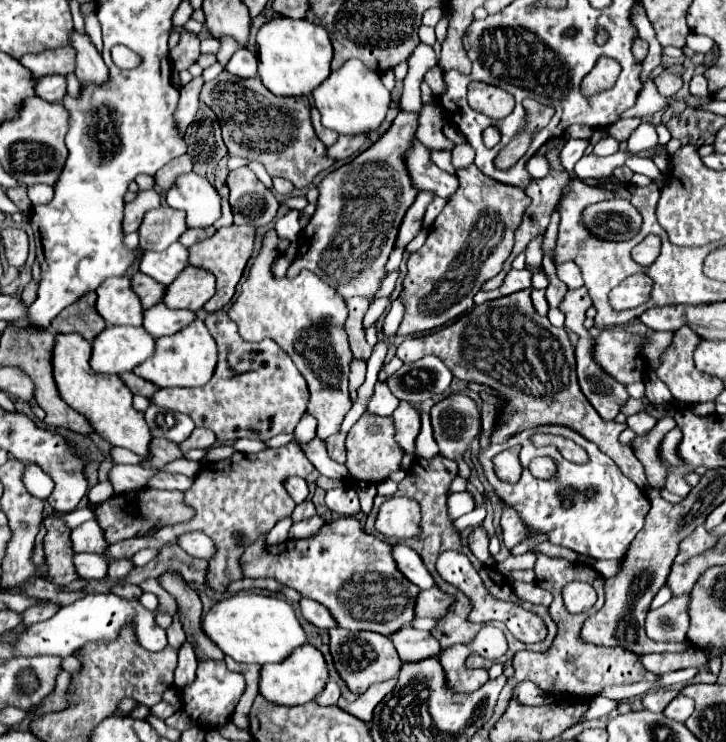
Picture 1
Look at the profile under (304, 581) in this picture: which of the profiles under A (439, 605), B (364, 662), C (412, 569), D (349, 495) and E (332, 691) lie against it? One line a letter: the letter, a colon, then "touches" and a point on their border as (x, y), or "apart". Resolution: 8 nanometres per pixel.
A: touches (414, 603)
B: touches (362, 630)
C: touches (401, 572)
D: touches (347, 516)
E: apart

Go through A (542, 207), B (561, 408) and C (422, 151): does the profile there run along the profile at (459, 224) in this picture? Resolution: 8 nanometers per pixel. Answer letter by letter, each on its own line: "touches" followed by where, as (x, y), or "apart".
A: touches (513, 240)
B: touches (452, 321)
C: touches (456, 188)

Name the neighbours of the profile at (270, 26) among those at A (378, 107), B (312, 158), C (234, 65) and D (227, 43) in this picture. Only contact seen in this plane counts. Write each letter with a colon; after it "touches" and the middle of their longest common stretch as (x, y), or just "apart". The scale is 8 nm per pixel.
A: touches (319, 83)
B: touches (278, 94)
C: touches (257, 64)
D: apart

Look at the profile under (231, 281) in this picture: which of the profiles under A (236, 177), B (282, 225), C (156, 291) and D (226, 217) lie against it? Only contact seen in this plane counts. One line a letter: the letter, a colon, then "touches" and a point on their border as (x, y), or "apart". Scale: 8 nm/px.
A: touches (245, 224)
B: apart
C: apart
D: touches (225, 226)

